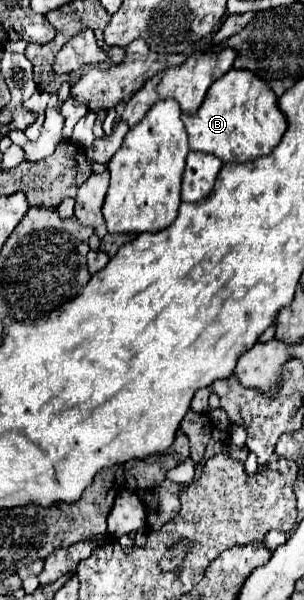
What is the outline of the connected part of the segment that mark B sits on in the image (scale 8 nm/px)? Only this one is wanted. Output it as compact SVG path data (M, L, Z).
M230 69L224 77L214 81L200 109L194 115L182 113L182 121L190 137L190 151L212 153L224 163L248 163L270 155L288 127L286 117L278 109L274 91L254 73L240 69Z

